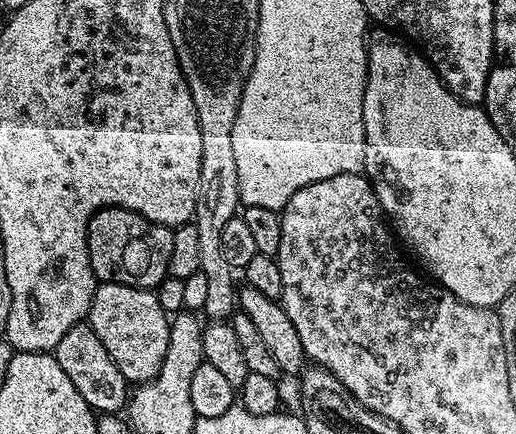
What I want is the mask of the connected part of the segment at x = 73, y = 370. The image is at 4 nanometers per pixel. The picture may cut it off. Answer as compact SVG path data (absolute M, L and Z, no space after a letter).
M86 321L78 322L65 336L61 336L61 344L57 344L53 351L57 364L65 371L65 376L69 376L69 381L73 383L73 388L81 392L81 397L85 399L85 404L89 404L96 415L105 414L118 415L126 407L129 401L129 383L125 376L117 369L117 364L105 352L105 344L97 340L97 332L87 325Z

